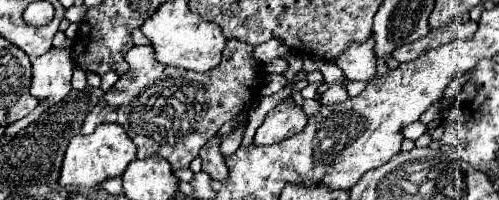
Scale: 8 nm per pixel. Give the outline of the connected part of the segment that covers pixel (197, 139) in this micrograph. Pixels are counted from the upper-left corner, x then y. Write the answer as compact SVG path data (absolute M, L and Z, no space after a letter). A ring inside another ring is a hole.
M231 39L223 51L221 65L213 71L197 73L161 65L151 45L133 47L125 55L131 67L129 75L123 75L111 91L99 99L95 109L87 115L81 133L89 135L99 123L119 123L137 145L139 159L159 155L167 159L173 169L187 169L199 155L199 149L223 123L247 111L259 99L261 77L255 71L257 61L251 59L251 51L253 47Z

